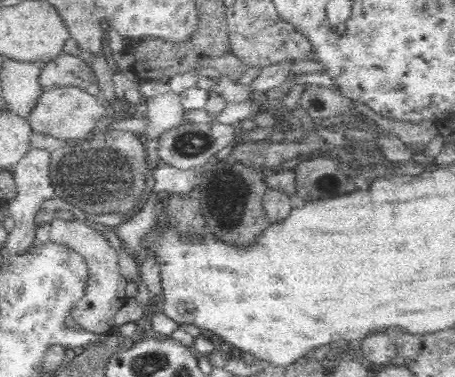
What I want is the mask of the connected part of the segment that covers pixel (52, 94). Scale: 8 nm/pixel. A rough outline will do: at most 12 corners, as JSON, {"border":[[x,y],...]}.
{"border":[[79,86],[42,90],[26,120],[34,132],[86,139],[107,114]]}

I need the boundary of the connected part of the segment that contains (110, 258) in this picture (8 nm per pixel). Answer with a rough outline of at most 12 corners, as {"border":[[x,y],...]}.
{"border":[[77,220],[37,228],[33,244],[68,245],[89,268],[70,312],[82,329],[115,330],[128,299],[118,252]]}

